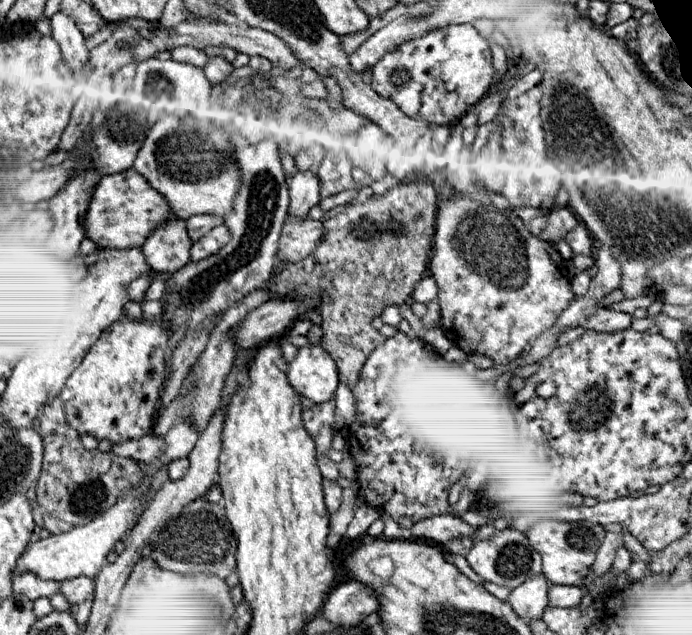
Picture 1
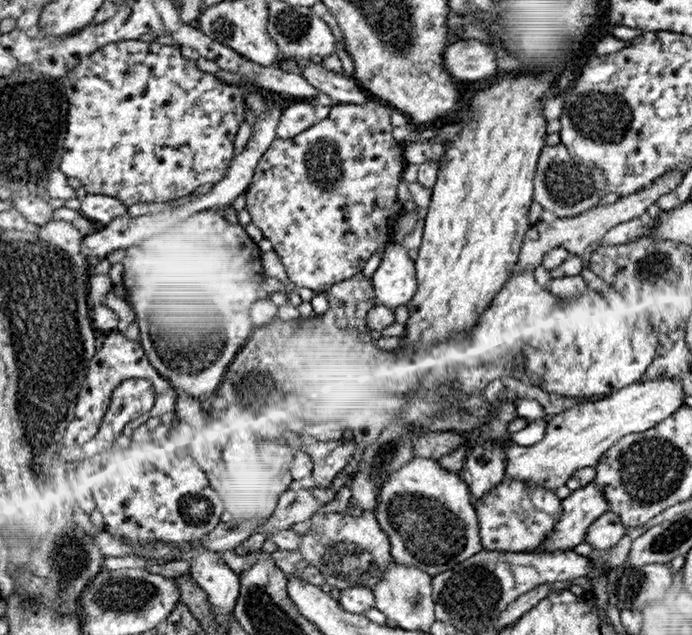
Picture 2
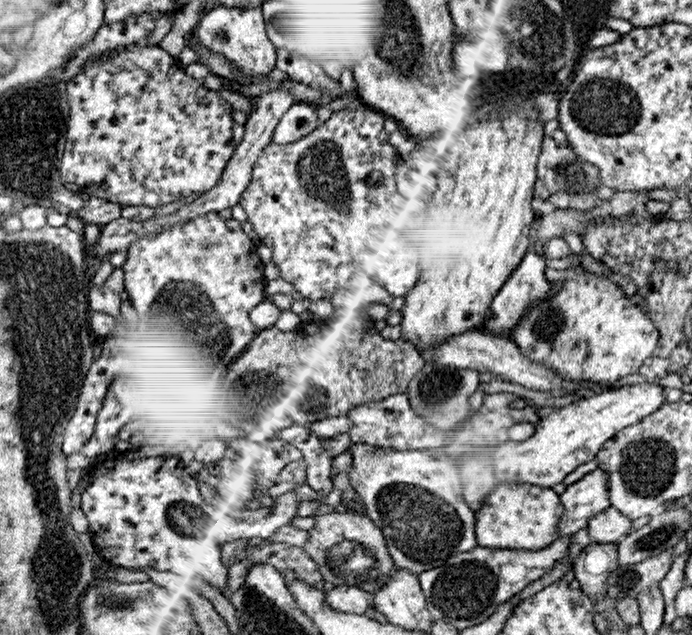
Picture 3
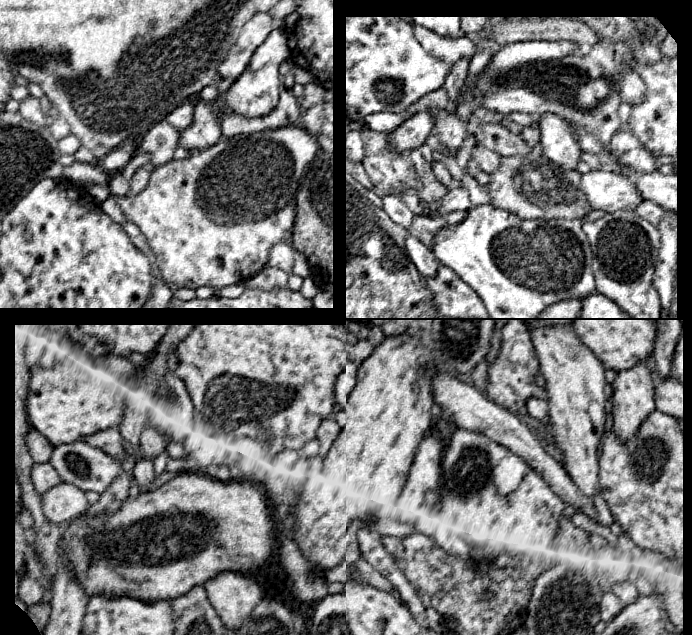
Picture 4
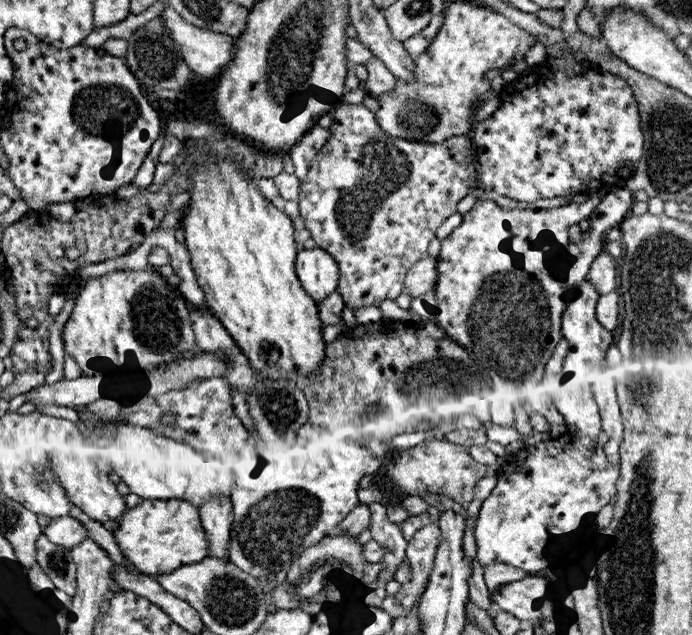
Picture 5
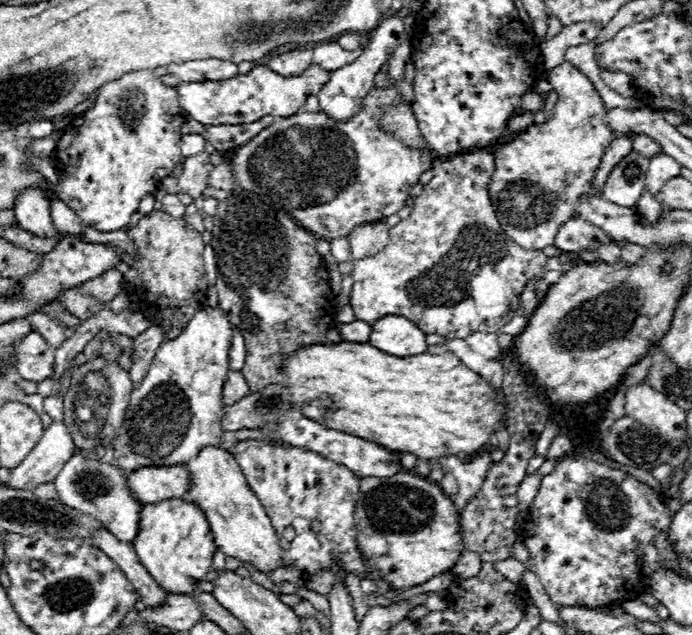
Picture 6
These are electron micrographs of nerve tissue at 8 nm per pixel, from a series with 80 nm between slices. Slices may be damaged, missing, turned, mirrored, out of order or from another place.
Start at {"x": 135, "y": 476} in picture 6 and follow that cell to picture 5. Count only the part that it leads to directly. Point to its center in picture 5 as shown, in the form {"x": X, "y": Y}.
{"x": 215, "y": 517}

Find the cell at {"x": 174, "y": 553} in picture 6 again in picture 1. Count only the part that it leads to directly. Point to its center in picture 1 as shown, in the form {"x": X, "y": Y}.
{"x": 123, "y": 209}

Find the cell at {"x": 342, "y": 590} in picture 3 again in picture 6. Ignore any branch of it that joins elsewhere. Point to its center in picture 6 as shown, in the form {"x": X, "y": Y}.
{"x": 33, "y": 359}

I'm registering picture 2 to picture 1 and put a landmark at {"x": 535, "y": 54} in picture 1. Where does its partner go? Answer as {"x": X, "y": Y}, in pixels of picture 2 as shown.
{"x": 54, "y": 479}

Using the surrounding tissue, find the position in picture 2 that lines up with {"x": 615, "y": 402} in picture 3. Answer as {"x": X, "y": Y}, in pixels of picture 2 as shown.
{"x": 616, "y": 407}

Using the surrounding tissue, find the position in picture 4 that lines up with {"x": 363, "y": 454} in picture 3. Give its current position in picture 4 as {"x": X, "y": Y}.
{"x": 456, "y": 258}

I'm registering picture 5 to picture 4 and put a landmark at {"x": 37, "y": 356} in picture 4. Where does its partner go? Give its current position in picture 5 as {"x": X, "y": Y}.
{"x": 521, "y": 44}

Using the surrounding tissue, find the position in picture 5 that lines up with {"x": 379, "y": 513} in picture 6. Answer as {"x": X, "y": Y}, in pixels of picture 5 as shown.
{"x": 155, "y": 332}

